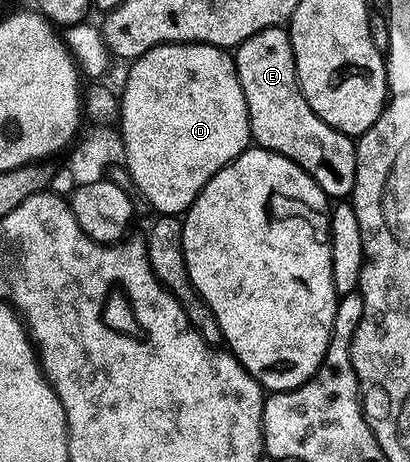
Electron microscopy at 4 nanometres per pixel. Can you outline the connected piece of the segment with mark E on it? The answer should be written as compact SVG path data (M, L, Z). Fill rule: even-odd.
M284 27L268 28L266 32L260 32L258 36L251 37L247 43L236 49L235 63L247 98L252 139L268 152L278 152L281 156L295 161L313 179L318 189L322 188L327 195L334 196L334 201L348 201L357 188L358 145L348 136L337 132L327 122L321 121L305 100L298 80L290 33Z

